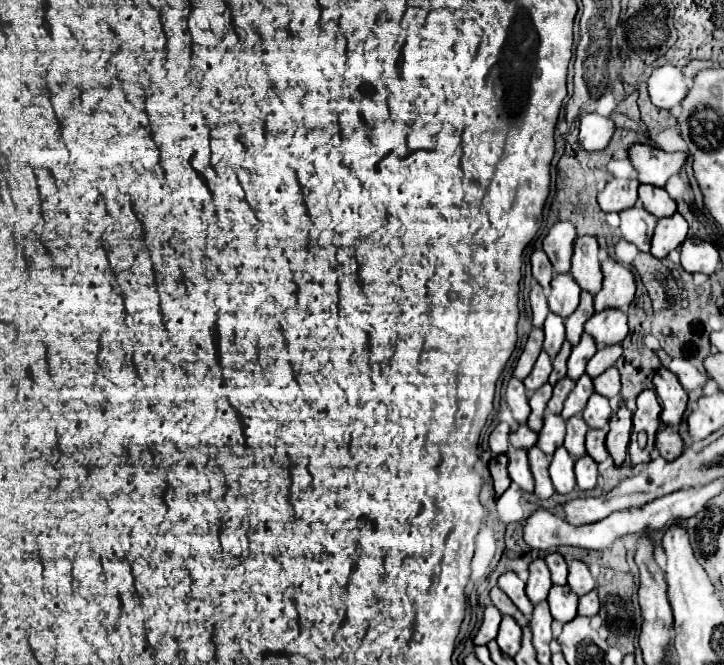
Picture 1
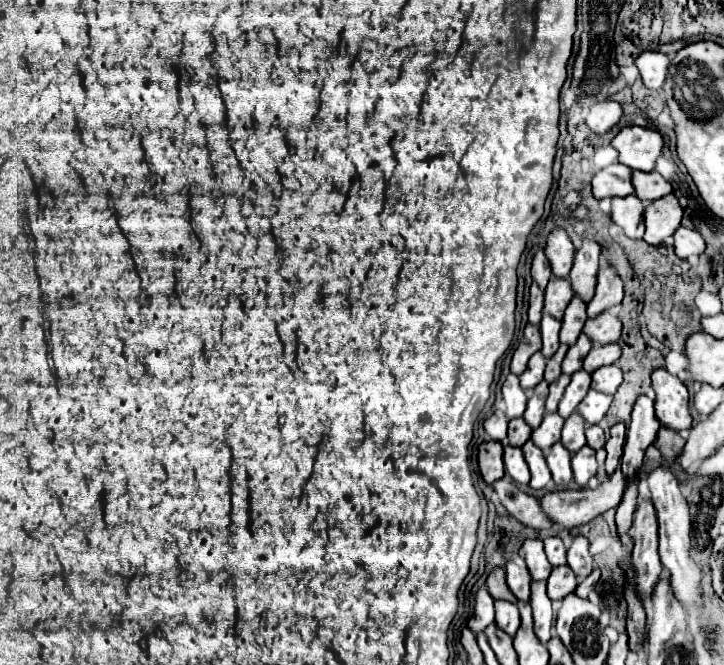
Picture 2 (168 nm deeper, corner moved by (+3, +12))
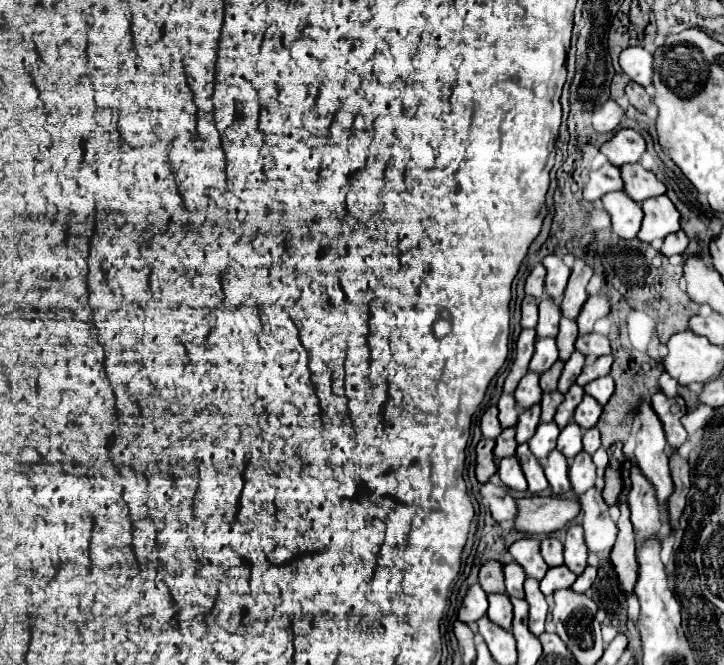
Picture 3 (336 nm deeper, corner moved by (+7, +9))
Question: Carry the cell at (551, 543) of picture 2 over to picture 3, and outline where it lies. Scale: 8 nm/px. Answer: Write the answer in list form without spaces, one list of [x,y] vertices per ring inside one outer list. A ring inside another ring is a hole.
[[[544,537],[542,539],[542,557],[544,561],[550,565],[550,567],[556,567],[556,565],[562,565],[564,559],[562,559],[562,543],[556,539],[556,537]]]

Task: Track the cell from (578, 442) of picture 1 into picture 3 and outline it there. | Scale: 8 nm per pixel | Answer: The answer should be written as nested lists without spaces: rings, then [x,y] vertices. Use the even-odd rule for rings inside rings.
[[[570,421],[562,431],[560,431],[560,437],[558,437],[558,447],[556,447],[564,457],[572,459],[576,453],[582,451],[582,431],[580,427]]]

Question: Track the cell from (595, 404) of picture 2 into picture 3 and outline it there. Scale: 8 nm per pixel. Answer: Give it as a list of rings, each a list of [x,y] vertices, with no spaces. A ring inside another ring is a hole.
[[[584,395],[582,403],[574,411],[574,421],[586,431],[586,429],[592,429],[596,425],[600,415],[602,415],[602,405],[594,397]]]

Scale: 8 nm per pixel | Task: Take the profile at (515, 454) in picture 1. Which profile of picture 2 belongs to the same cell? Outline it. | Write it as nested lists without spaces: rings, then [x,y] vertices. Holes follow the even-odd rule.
[[[504,444],[504,466],[506,466],[506,472],[514,478],[514,482],[518,484],[530,482],[530,470],[520,448]]]

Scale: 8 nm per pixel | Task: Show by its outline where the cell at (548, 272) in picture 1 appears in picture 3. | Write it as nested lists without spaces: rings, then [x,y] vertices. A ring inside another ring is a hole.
[[[538,263],[526,279],[526,295],[532,295],[536,301],[544,297],[544,275],[546,275],[546,269],[542,263]]]

